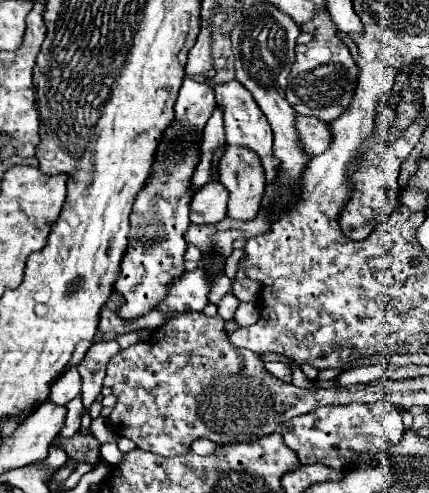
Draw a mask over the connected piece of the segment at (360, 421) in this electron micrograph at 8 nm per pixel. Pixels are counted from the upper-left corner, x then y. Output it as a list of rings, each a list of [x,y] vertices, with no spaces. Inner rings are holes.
[[[387,401],[377,403],[351,403],[345,407],[317,407],[309,415],[289,419],[279,427],[283,443],[295,451],[301,465],[323,463],[335,471],[345,471],[359,461],[359,455],[377,455],[397,445],[405,433],[401,413]]]

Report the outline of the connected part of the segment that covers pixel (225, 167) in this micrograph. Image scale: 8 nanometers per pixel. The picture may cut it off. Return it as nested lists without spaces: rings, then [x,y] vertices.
[[[227,145],[219,171],[221,183],[229,191],[229,217],[237,221],[255,219],[265,193],[265,175],[261,163],[257,163],[257,155],[245,151],[245,147]]]

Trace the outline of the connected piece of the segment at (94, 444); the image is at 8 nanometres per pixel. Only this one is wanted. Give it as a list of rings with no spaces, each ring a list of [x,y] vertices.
[[[77,431],[73,437],[69,437],[69,439],[57,437],[53,443],[59,449],[63,449],[67,453],[67,457],[75,463],[89,463],[91,467],[97,467],[97,463],[101,461],[101,453],[99,453],[101,443],[91,433]]]

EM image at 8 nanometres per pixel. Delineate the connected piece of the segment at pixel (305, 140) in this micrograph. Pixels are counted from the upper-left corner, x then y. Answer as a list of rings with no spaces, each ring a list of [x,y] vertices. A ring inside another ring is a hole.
[[[297,115],[295,117],[295,129],[299,135],[299,143],[301,149],[307,155],[321,155],[325,151],[325,147],[329,147],[329,127],[327,123],[317,121],[315,117],[305,117],[305,115]]]

